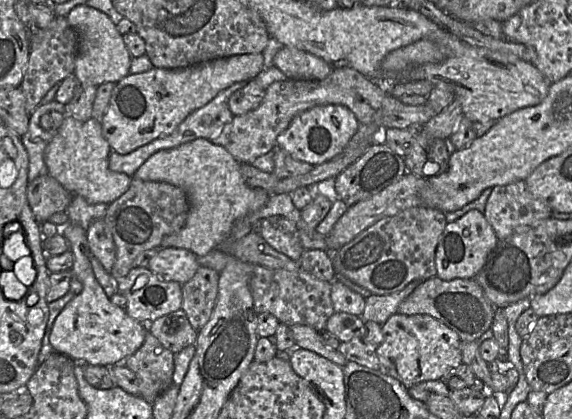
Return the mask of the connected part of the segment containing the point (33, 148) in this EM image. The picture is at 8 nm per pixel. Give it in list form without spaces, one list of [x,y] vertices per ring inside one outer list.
[[[58,101],[39,105],[30,116],[30,123],[27,132],[22,136],[22,142],[28,154],[28,181],[48,173],[44,160],[44,151],[49,141],[56,135],[56,129],[44,130],[40,125],[41,117],[57,111],[68,116],[65,105]]]

